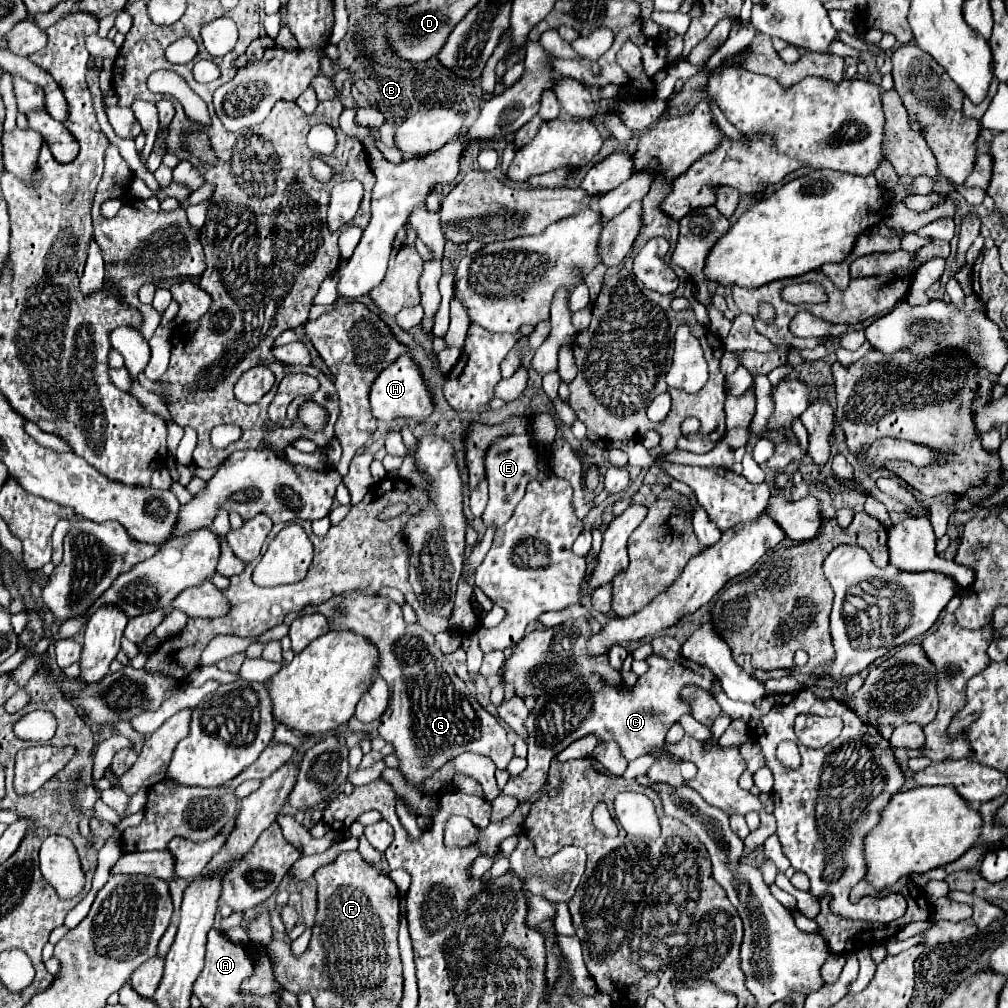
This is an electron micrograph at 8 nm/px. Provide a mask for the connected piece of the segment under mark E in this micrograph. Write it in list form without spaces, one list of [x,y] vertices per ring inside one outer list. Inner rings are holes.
[[[505,436],[501,442],[491,444],[485,454],[485,470],[489,480],[489,502],[483,512],[483,524],[485,528],[501,528],[513,514],[515,506],[521,502],[525,494],[525,486],[531,482],[531,478],[537,476],[537,454],[535,454],[535,442],[531,436]]]

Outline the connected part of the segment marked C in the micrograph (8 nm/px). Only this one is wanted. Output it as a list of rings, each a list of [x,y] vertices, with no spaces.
[[[651,656],[647,662],[651,670],[639,676],[637,684],[629,686],[627,692],[609,692],[609,686],[605,686],[601,678],[589,674],[589,678],[577,678],[577,682],[569,682],[569,686],[563,686],[553,694],[541,696],[525,720],[529,734],[529,764],[521,776],[509,778],[503,792],[519,798],[519,802],[525,802],[547,780],[547,770],[553,756],[585,736],[597,736],[599,742],[617,742],[627,760],[635,760],[649,750],[661,750],[661,734],[667,734],[667,730],[683,715],[691,714],[689,702],[681,700],[683,686],[693,684],[713,696],[711,686],[715,682],[715,674],[687,658],[667,660],[661,656]]]

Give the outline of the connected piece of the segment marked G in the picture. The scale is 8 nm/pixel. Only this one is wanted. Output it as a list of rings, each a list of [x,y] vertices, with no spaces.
[[[345,592],[345,594],[329,598],[321,606],[309,606],[301,614],[313,614],[313,612],[321,612],[327,618],[331,630],[333,628],[351,630],[363,636],[367,642],[371,642],[377,648],[379,652],[377,670],[389,686],[389,706],[385,714],[381,716],[381,738],[395,746],[395,754],[401,760],[401,766],[399,766],[401,772],[411,782],[415,782],[417,788],[425,776],[431,776],[435,770],[439,770],[445,764],[447,758],[451,758],[453,754],[461,754],[461,752],[475,752],[475,754],[485,754],[485,756],[489,752],[489,756],[495,758],[495,765],[498,769],[507,769],[513,758],[513,746],[507,740],[505,728],[499,724],[495,716],[483,710],[483,706],[471,694],[469,686],[455,674],[451,662],[447,662],[445,654],[437,648],[433,634],[421,628],[419,624],[407,624],[403,620],[403,612],[399,604],[379,594],[373,596],[373,594],[361,594],[361,592]]]

